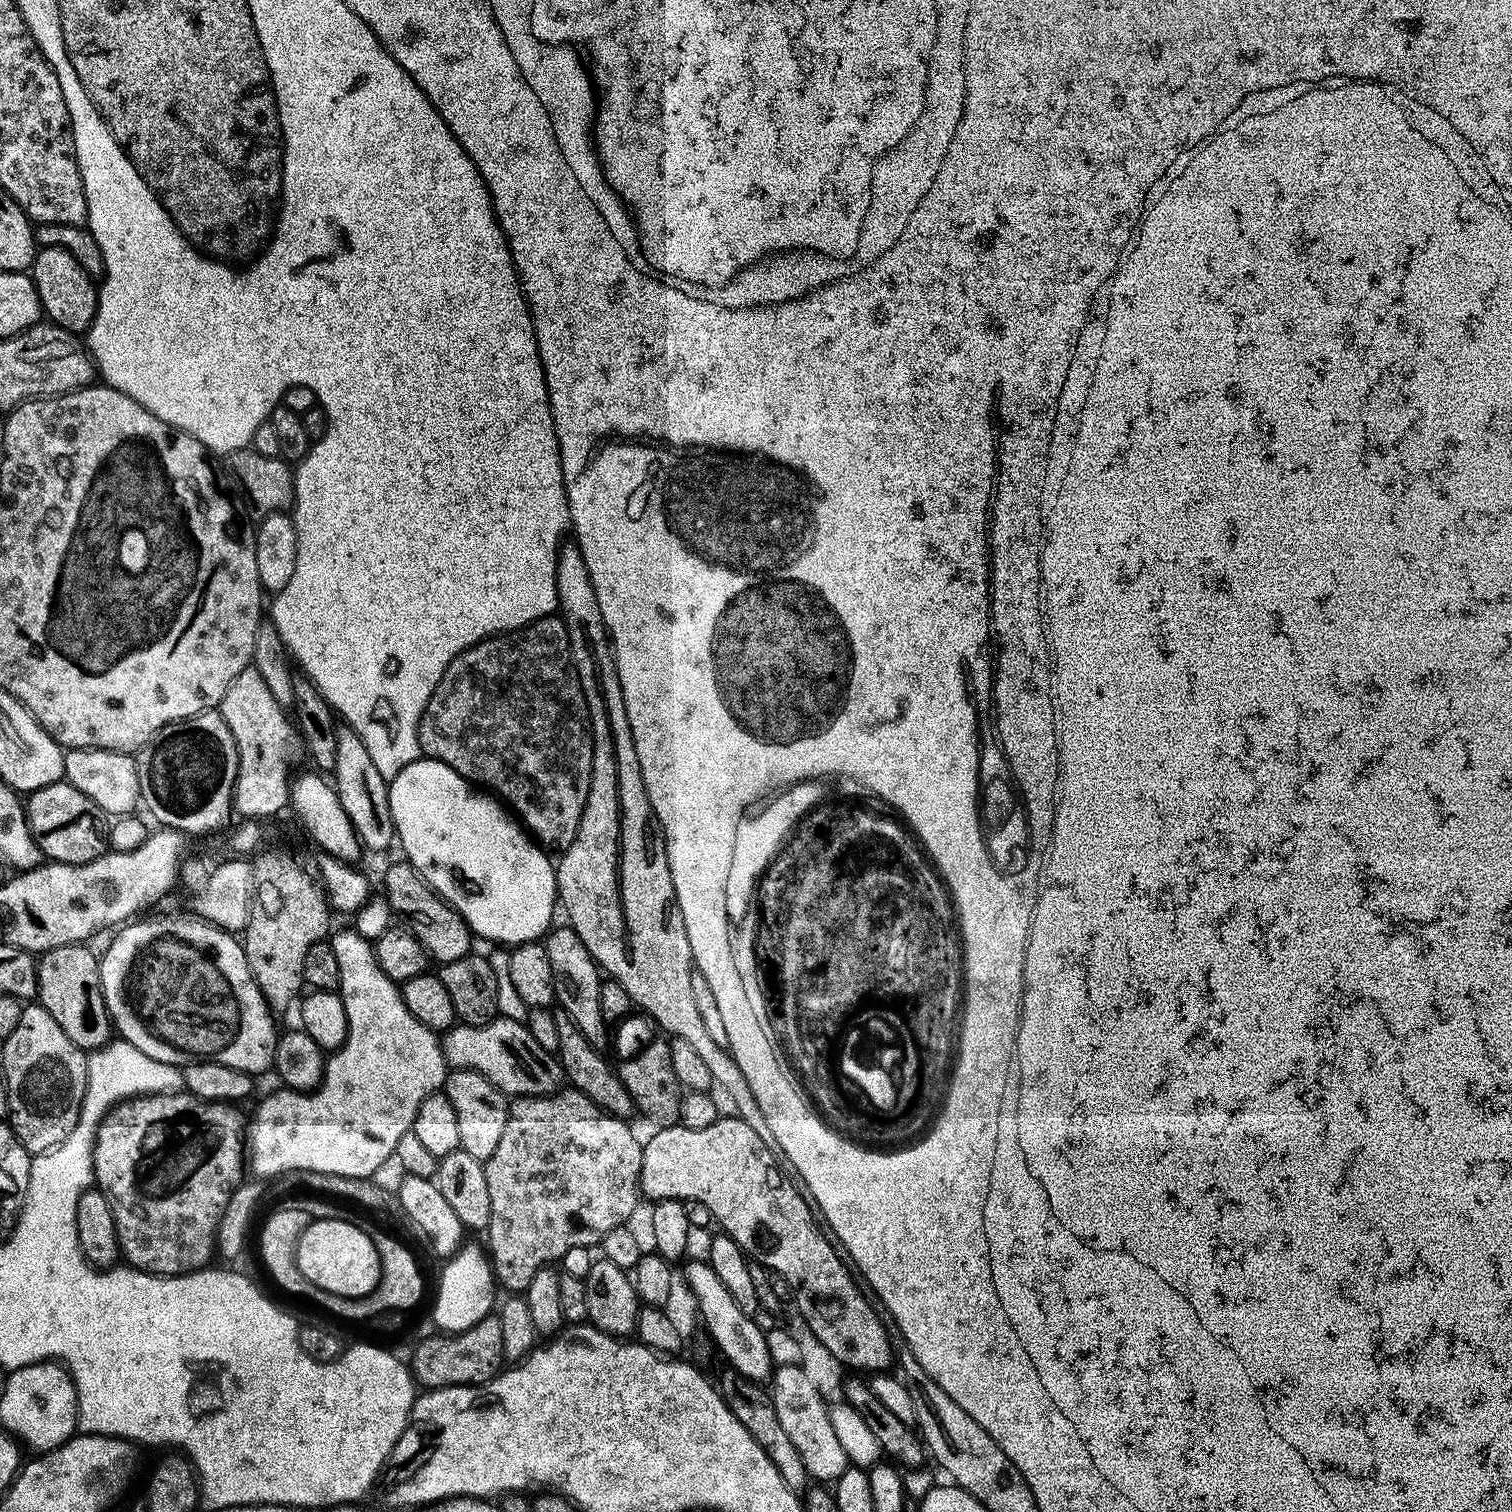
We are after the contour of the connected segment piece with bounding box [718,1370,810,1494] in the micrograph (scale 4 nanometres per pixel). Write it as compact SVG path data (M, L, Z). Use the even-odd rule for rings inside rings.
M726 1370L721 1374L720 1384L718 1380L718 1391L728 1409L734 1414L734 1418L738 1418L738 1422L742 1422L742 1426L746 1426L750 1438L754 1438L754 1442L758 1442L758 1446L762 1446L766 1458L770 1458L770 1462L774 1462L774 1470L778 1470L782 1482L786 1482L786 1486L790 1486L790 1490L794 1493L807 1492L810 1487L808 1471L791 1438L786 1435L782 1421L778 1419L771 1391L763 1383L746 1378L733 1370Z

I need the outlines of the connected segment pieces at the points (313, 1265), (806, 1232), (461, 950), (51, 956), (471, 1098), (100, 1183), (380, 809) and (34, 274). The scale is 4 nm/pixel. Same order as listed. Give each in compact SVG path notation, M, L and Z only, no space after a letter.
M313 1219L296 1244L296 1261L305 1278L330 1294L368 1296L380 1281L377 1241L348 1220Z
M735 1114L729 1116L721 1115L710 1126L704 1127L702 1130L690 1130L686 1126L682 1126L679 1122L667 1126L660 1126L655 1129L656 1133L653 1134L649 1140L643 1141L644 1153L642 1154L642 1174L640 1175L640 1190L645 1197L649 1196L649 1201L659 1202L661 1200L697 1200L702 1202L710 1210L713 1221L717 1225L721 1224L723 1235L732 1236L734 1242L738 1242L738 1246L744 1251L745 1256L751 1258L755 1263L764 1265L769 1273L781 1276L789 1283L790 1286L795 1288L794 1304L800 1307L798 1310L799 1315L803 1317L805 1323L808 1324L810 1330L814 1332L819 1342L838 1358L845 1369L855 1370L860 1374L880 1374L885 1370L891 1369L894 1364L894 1353L887 1331L883 1328L882 1322L878 1318L878 1314L871 1309L870 1302L866 1300L861 1290L851 1275L847 1272L846 1266L838 1258L838 1254L834 1254L834 1246L830 1246L830 1242L826 1238L824 1228L821 1221L814 1218L814 1214L810 1214L810 1210L806 1206L806 1202L802 1202L802 1194L794 1187L791 1179L786 1175L785 1169L781 1168L778 1163L778 1156L773 1149L766 1146L766 1142L762 1142L762 1138L758 1138L758 1134L754 1134L754 1130L750 1126L746 1126L746 1122L741 1120Z
M392 862L389 866L389 870L386 872L386 876L382 883L382 896L387 901L391 908L391 915L398 918L401 916L403 927L407 928L412 933L412 937L424 947L424 951L428 953L429 957L437 965L445 964L446 962L454 962L454 958L462 958L473 951L474 933L469 928L468 923L465 922L456 909L450 907L445 900L437 894L426 881L421 878L416 872L416 867L413 864L407 862Z
M67 944L43 953L36 966L35 999L62 1026L66 1038L85 1050L103 1048L113 1039L112 1019L108 1017L102 992L100 962L84 944Z
M465 1068L449 1071L442 1091L450 1098L450 1106L454 1106L454 1114L458 1117L460 1148L466 1154L474 1154L474 1158L488 1160L490 1154L494 1154L498 1147L502 1130L506 1130L509 1097L493 1086L482 1074Z
M181 1090L179 1092L161 1092L155 1096L137 1096L133 1099L124 1101L113 1107L112 1111L105 1116L101 1122L100 1128L96 1132L96 1142L92 1145L92 1173L94 1175L94 1184L99 1191L104 1193L104 1197L110 1202L110 1210L114 1214L114 1226L116 1227L116 1237L120 1243L120 1255L131 1267L138 1268L142 1272L147 1272L154 1276L182 1276L186 1272L199 1272L200 1269L209 1267L213 1263L212 1255L217 1255L216 1231L220 1225L222 1214L226 1210L226 1206L230 1202L230 1198L234 1194L234 1190L240 1187L246 1176L246 1116L239 1112L239 1107L230 1104L218 1104L214 1100L199 1100L196 1096L189 1096L187 1092Z
M340 726L336 729L336 756L331 775L336 776L334 787L338 798L342 802L342 810L346 810L347 817L358 834L361 845L368 848L369 853L384 854L388 847L393 847L396 840L396 827L390 814L390 798L388 797L389 781L378 774L378 766L366 751L362 738L352 728Z
M58 246L41 247L32 259L30 275L38 290L43 315L58 328L65 328L66 331L77 334L87 333L88 328L92 325L92 319L96 317L98 284L93 277L86 274L86 270L80 265L78 258L74 258L74 254L70 254L70 250L62 250Z

